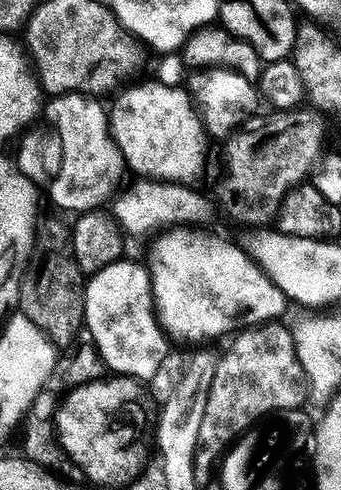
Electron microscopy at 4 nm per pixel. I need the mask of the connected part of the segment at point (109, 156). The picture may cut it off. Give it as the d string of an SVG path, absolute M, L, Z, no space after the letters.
M61 93L50 98L46 102L45 115L46 120L56 129L61 137L61 159L59 169L55 176L49 182L51 189L51 201L59 209L72 209L72 214L78 215L88 211L98 210L100 207L112 198L116 192L115 187L119 180L125 174L125 162L117 143L111 134L111 122L109 120L108 110L105 108L102 100L86 93Z

